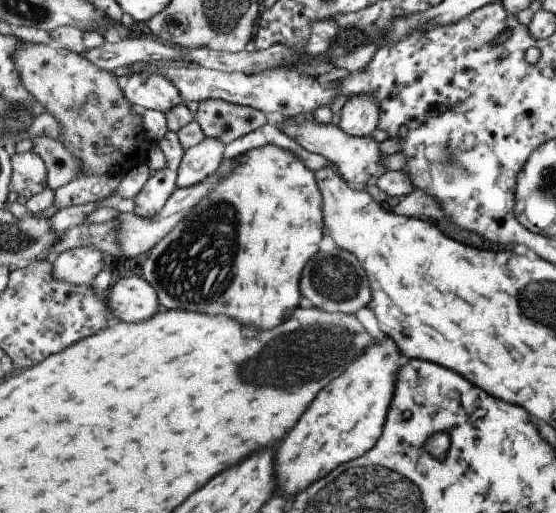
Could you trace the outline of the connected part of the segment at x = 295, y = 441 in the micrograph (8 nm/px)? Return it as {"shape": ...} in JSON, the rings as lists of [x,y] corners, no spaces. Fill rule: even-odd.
{"shape":[[[386,336],[381,344],[369,346],[343,375],[319,392],[315,405],[279,447],[279,465],[275,465],[279,469],[277,494],[297,497],[315,481],[369,453],[378,444],[397,391],[400,355],[401,347]]]}

